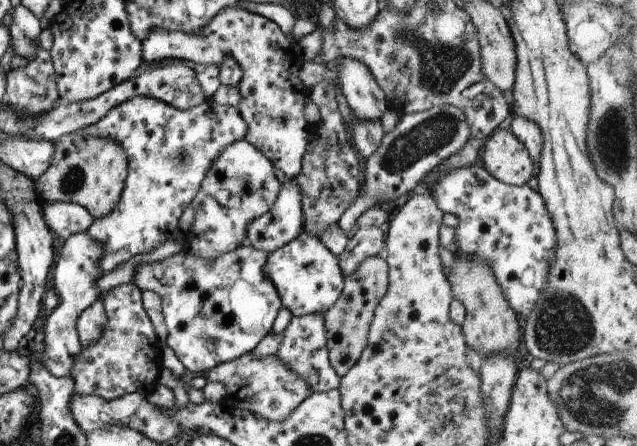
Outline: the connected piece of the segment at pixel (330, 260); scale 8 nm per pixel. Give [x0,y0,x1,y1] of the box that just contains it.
[265,229,345,316]

